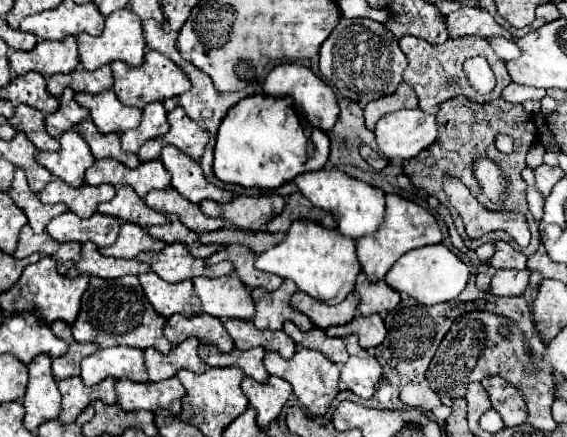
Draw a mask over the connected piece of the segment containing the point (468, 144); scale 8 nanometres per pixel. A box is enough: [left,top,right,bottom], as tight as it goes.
[402,96,540,256]

